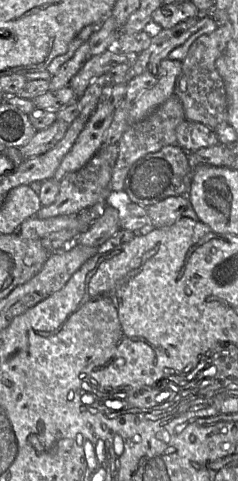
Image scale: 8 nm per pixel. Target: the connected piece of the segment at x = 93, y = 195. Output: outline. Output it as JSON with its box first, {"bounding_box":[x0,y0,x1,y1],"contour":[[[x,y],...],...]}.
{"bounding_box":[35,143,118,219],"contour":[[[118,143],[101,146],[82,168],[64,175],[59,182],[59,192],[55,200],[47,206],[42,206],[35,216],[39,219],[47,219],[78,214],[85,209],[111,202],[114,199],[114,194],[109,185],[118,153]]]}

